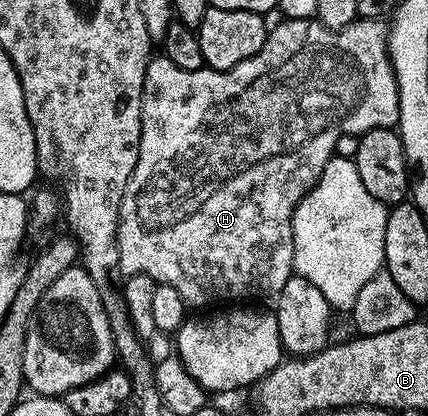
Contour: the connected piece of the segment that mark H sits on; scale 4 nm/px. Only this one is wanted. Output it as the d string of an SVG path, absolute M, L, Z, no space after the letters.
M283 18L280 19L276 28L272 28L268 31L265 46L261 46L261 50L257 54L253 54L253 58L249 58L245 62L241 62L237 66L233 66L229 70L220 73L206 66L197 70L183 70L180 66L175 65L167 55L152 55L151 59L147 62L143 93L141 94L141 138L139 139L137 166L133 166L133 174L129 178L129 186L125 186L125 194L121 198L119 229L117 230L117 246L119 247L118 271L120 273L123 271L122 275L124 277L145 274L146 276L154 278L158 283L173 286L173 290L177 290L177 294L181 294L181 298L188 306L195 306L195 304L211 304L214 300L227 300L223 302L255 302L251 300L259 300L262 296L270 296L270 298L277 297L280 290L285 286L286 280L291 277L295 267L295 263L293 262L293 226L291 225L291 219L295 213L295 208L301 202L301 198L305 198L305 194L321 178L325 166L331 161L331 157L335 155L337 140L341 138L342 135L360 137L364 132L368 132L374 128L395 128L399 123L399 91L397 90L395 71L391 65L391 56L387 53L388 31L388 25L384 23L382 19L365 20L356 18L349 26L338 29L326 28L317 18L309 20L289 20Z

